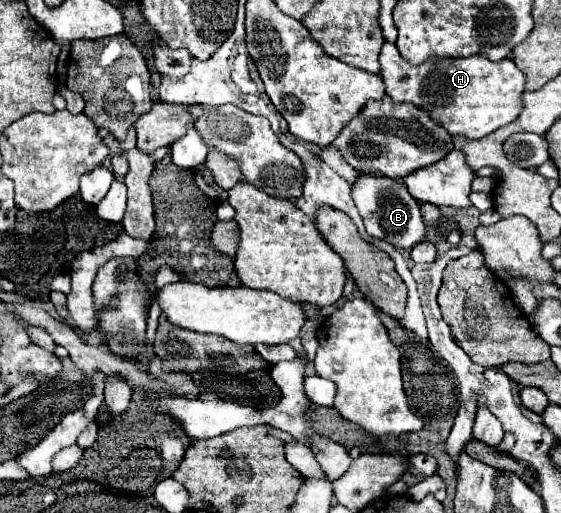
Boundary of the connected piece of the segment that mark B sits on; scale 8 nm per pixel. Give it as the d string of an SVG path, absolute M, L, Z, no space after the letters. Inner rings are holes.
M361 174L361 178L353 184L351 190L369 236L381 238L393 244L395 248L403 248L403 250L411 250L417 242L423 240L425 224L419 214L419 202L411 198L411 194L407 192L407 186L391 178L375 178L371 174Z

